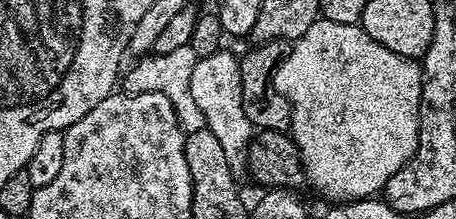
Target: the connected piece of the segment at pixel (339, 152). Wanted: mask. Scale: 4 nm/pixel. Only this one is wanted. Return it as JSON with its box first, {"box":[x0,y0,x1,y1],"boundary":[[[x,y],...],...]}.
{"box":[274,19,423,203],"boundary":[[[317,19],[306,35],[292,42],[290,55],[274,75],[274,87],[292,108],[290,136],[300,152],[307,184],[312,184],[328,203],[375,198],[390,175],[398,175],[418,147],[423,86],[421,66],[413,58],[382,47],[361,25]]]}

